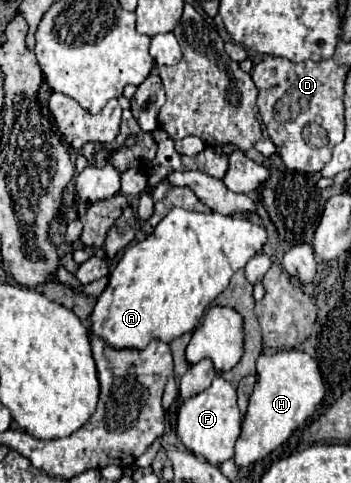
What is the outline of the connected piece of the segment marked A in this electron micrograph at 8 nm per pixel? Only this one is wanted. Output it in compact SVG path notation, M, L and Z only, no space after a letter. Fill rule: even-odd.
M171 209L171 211L167 213L167 217L155 227L155 231L153 231L147 239L143 239L143 241L139 241L139 243L127 247L127 251L123 253L121 261L119 261L117 267L111 271L109 285L107 285L107 289L101 293L101 297L97 299L97 305L95 305L93 315L91 315L91 323L93 323L91 329L93 329L93 333L99 335L99 337L103 337L111 347L117 347L117 349L119 349L119 347L143 349L143 347L147 347L147 343L149 343L151 339L161 339L161 341L165 341L165 343L171 343L173 339L181 337L181 335L187 333L187 331L193 331L193 329L199 325L199 321L201 321L201 317L205 315L207 307L215 301L215 297L217 297L219 293L223 293L223 291L227 289L229 279L233 277L233 273L239 271L239 269L243 269L249 259L253 259L259 251L263 251L265 243L267 243L267 229L265 229L263 225L251 221L251 219L245 217L245 215L219 215L219 213L197 213L197 211L187 211L187 209Z

